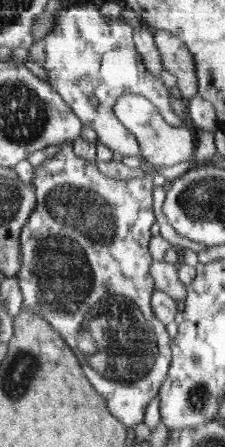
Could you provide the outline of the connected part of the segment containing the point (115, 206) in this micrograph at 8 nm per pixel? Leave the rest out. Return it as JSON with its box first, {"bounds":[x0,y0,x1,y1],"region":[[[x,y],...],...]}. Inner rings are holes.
{"bounds":[18,142,172,428],"region":[[[68,142],[61,144],[61,149],[50,159],[45,159],[41,164],[34,167],[34,178],[31,180],[33,188],[37,189],[37,207],[30,220],[25,224],[24,232],[21,235],[21,270],[18,272],[19,286],[21,288],[23,302],[29,312],[37,313],[44,320],[53,326],[59,332],[68,345],[77,350],[77,356],[85,360],[85,372],[87,368],[93,368],[93,384],[97,392],[108,401],[108,407],[113,416],[122,420],[128,425],[128,428],[135,428],[145,420],[145,412],[151,404],[151,400],[158,396],[162,384],[167,378],[172,364],[172,341],[165,324],[157,319],[152,309],[153,291],[156,290],[156,280],[153,280],[151,267],[153,258],[149,252],[149,242],[151,242],[151,226],[155,221],[155,208],[153,208],[153,176],[143,176],[132,180],[119,180],[113,173],[105,176],[97,170],[96,161],[90,161],[80,157],[74,152],[73,144]]]}

